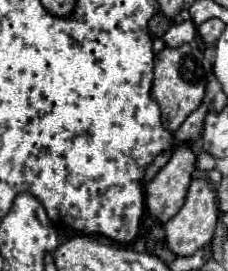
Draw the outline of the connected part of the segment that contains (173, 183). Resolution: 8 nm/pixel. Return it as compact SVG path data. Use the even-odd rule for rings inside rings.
M188 145L178 147L178 149L174 151L172 159L168 161L168 165L162 167L162 169L156 173L156 177L146 185L146 209L148 209L148 213L150 213L156 221L166 223L166 221L170 221L170 219L180 211L180 207L182 207L184 199L186 199L188 185L190 185L190 181L192 181L192 171L196 169L196 167L194 167L194 159L196 159L196 155L192 153L192 149L190 149Z

